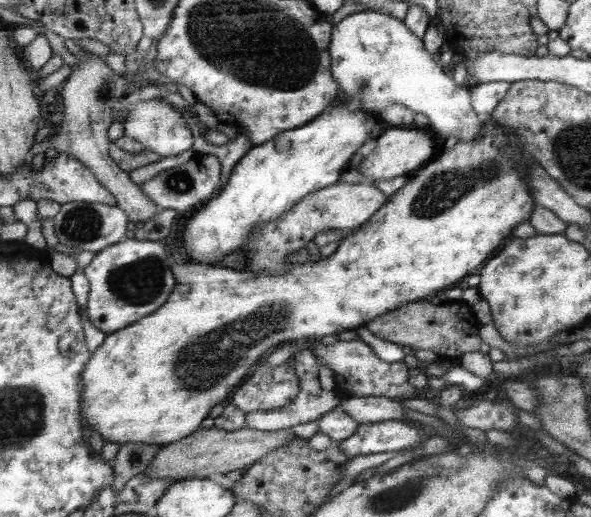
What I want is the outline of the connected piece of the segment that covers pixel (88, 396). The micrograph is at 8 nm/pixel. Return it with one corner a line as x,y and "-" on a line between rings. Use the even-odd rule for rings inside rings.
485,117
484,124
482,124
482,132
480,132
478,138
469,143
456,143
447,153
441,154
438,159
429,162
418,173
411,174
405,185
389,196
384,206
369,218
364,225
360,225
344,234
344,237
339,242
339,246
327,257
320,257
315,262
294,263
282,275
276,275
276,273
254,275
254,273
243,271
242,269
236,270
192,262
182,262
180,265
174,263
172,271
175,275
176,286
167,301
158,307
157,310
145,315
144,318
140,318
132,325
126,326
122,330
105,334
100,347
94,350
94,353
90,356
90,361
86,362
85,369
82,370
81,375
82,419
80,421
82,421
82,425
86,425
88,431
96,433
103,442
118,443
118,445
140,442
146,443
146,445
165,446
168,443
174,443
174,441
181,440
182,438
186,438
186,435
194,433
194,429
200,425
200,421
208,417
208,411
214,405
220,404
220,401
244,379
244,375
248,373
250,365
254,365
260,359
260,355
267,353
266,349
276,348
276,343
290,344
290,341
296,341
296,339
308,339
308,337
316,339
316,337
324,337
324,335
337,335
339,331
354,330
358,326
366,325
380,314
396,310
402,304
408,302
424,300
426,295
432,295
436,291
440,293
440,289
444,289
444,287
448,289
448,285
452,285
460,277
476,273
474,269
481,269
482,265
484,265
482,259
488,259
488,255
492,253
492,249
500,245
500,241
510,233
512,227
529,221
534,201
532,201
532,196
528,192
529,187
523,181
523,175
519,175
513,169
513,164
515,162
522,162
523,159
530,163
536,163
533,159
528,158
526,154
523,154
521,141
518,140
518,136
508,134
492,118

